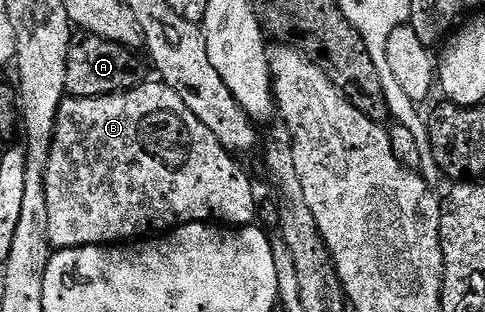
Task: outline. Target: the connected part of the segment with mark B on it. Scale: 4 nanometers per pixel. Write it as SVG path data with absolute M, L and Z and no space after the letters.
M153 79L152 82L141 83L124 93L111 93L105 97L74 97L65 96L58 111L58 119L52 136L50 147L50 159L46 163L46 175L44 186L46 187L46 215L48 216L48 241L53 250L81 249L87 245L107 245L109 247L117 243L128 243L133 239L144 239L149 235L160 235L165 231L171 231L178 225L189 225L195 221L205 223L219 223L225 227L243 227L251 225L258 217L258 196L252 190L252 181L248 173L239 165L237 158L222 147L218 139L182 103L182 99L168 85Z

